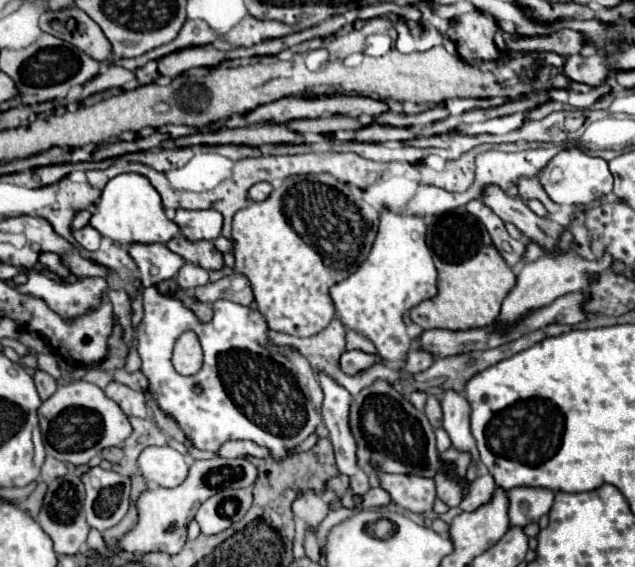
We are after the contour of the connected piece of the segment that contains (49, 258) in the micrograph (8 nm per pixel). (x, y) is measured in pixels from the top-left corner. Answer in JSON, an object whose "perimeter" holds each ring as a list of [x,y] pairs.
{"perimeter":[[[41,253],[39,261],[41,261],[45,267],[49,267],[51,271],[57,271],[57,275],[61,275],[61,277],[67,277],[67,275],[69,275],[69,271],[61,265],[61,257],[59,257],[57,253]]]}

